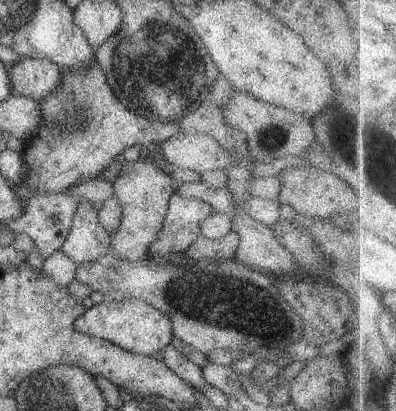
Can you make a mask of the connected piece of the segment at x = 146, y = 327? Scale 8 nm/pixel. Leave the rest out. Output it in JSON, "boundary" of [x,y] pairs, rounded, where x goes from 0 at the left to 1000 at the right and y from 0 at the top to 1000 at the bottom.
{"boundary":[[[263,727],[250,740],[215,749],[215,759],[189,776],[184,798],[205,813],[250,820],[356,866],[402,866],[437,815],[432,781],[419,764],[341,727],[295,735]]]}

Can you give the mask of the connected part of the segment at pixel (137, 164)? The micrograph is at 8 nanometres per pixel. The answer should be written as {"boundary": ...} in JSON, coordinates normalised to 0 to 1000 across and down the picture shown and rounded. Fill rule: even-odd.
{"boundary":[[[361,382],[343,392],[311,394],[295,433],[283,443],[288,477],[308,516],[298,557],[278,572],[278,599],[295,628],[331,637],[374,625],[371,603],[399,574],[407,540],[422,516],[424,487],[442,470],[444,453],[442,438],[432,438]]]}

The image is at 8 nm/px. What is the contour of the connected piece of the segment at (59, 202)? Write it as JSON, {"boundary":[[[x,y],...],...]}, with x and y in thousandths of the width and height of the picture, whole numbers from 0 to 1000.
{"boundary":[[[164,467],[149,472],[78,472],[68,487],[68,511],[33,530],[33,535],[13,535],[3,540],[10,550],[20,552],[28,564],[58,564],[68,569],[93,599],[104,628],[114,630],[129,613],[139,613],[144,603],[159,594],[174,552],[179,550],[179,530],[184,530],[184,511],[194,506],[202,487],[189,487],[184,477],[169,477]]]}

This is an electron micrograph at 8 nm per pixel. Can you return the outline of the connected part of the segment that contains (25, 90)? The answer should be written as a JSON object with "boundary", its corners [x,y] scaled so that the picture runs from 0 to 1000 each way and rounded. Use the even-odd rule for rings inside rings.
{"boundary":[[[48,134],[48,146],[15,168],[35,229],[93,246],[149,214],[149,165],[124,146]]]}

